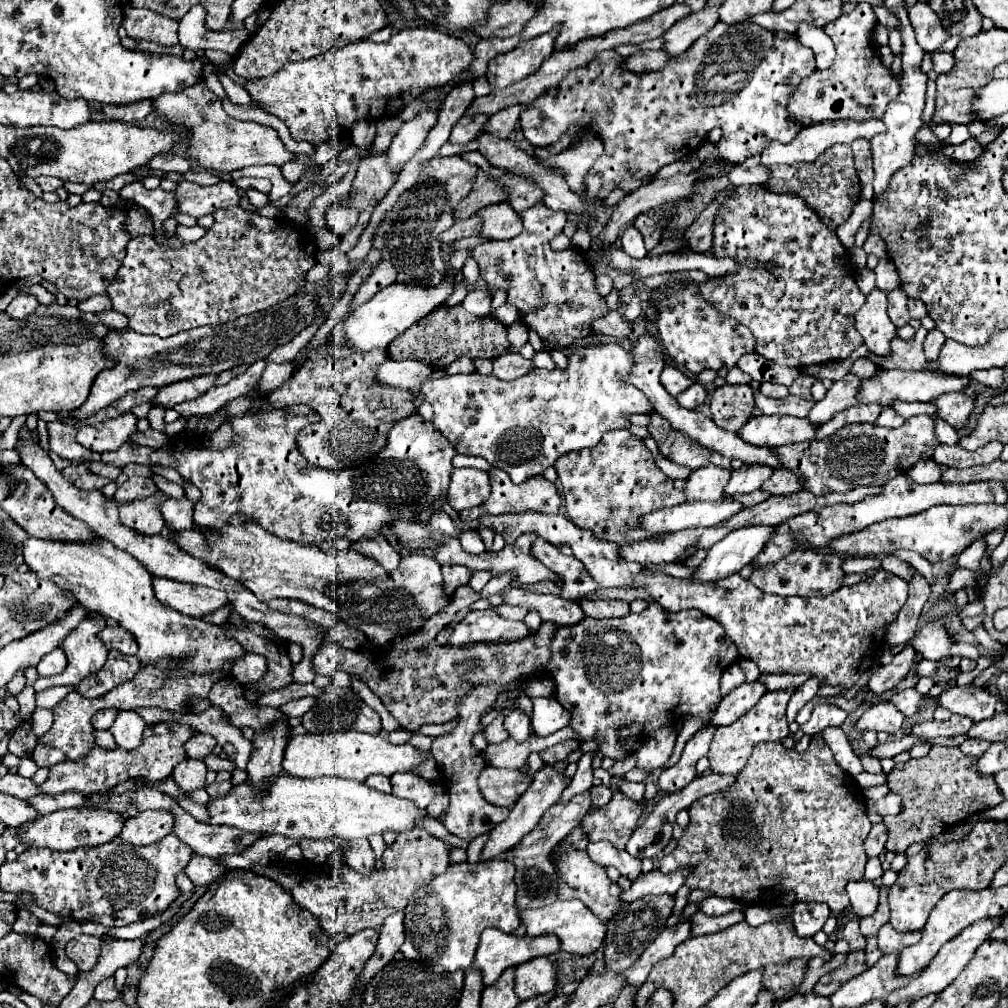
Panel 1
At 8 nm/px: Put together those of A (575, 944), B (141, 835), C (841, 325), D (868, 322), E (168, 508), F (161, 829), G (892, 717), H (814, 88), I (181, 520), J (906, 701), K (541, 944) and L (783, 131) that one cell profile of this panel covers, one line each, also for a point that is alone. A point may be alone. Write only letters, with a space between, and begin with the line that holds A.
A
B F
C
D
E I
G
H
J
K
L

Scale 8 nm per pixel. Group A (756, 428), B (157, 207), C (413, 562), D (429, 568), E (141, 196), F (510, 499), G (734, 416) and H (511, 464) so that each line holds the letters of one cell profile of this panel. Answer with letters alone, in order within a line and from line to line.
A
B E
C D
F
G
H

